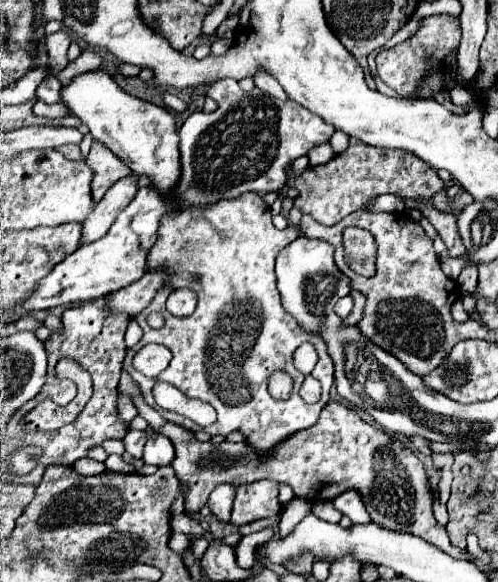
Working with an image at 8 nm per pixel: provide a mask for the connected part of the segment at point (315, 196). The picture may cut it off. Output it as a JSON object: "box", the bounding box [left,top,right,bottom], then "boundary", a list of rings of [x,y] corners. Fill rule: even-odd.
{"box":[287,138,447,226],"boundary":[[[351,138],[349,148],[337,154],[331,162],[307,168],[297,178],[289,172],[287,184],[299,190],[299,196],[293,200],[295,208],[327,226],[341,222],[341,218],[363,208],[363,204],[369,198],[385,192],[399,194],[399,198],[417,198],[417,196],[433,196],[443,188],[447,188],[445,182],[437,176],[437,172],[429,164],[423,164],[423,160],[419,160],[415,154],[405,150],[369,146],[355,138]]]}

